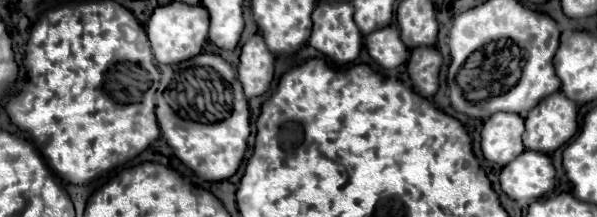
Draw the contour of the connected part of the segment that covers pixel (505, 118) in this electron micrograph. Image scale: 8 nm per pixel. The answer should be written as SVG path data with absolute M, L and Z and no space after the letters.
M495 113L483 123L481 149L487 161L505 167L511 159L519 157L525 147L521 143L525 121L515 113Z

